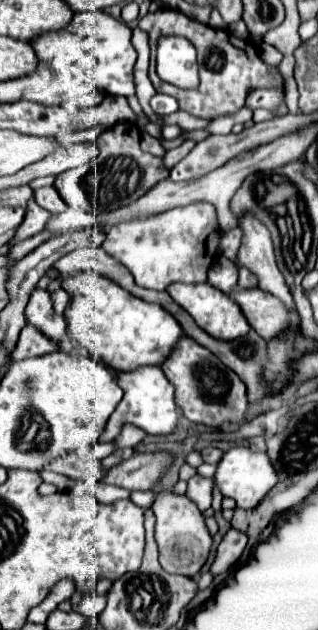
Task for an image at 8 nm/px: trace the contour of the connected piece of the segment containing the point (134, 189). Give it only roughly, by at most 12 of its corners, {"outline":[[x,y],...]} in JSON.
{"outline":[[136,123],[100,133],[100,153],[60,173],[70,207],[112,211],[168,177]]}

